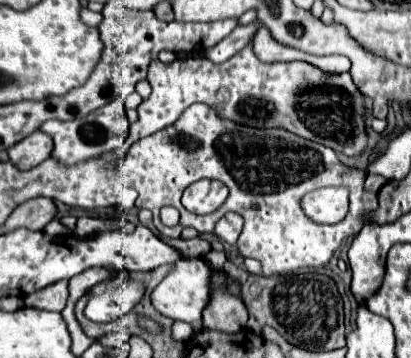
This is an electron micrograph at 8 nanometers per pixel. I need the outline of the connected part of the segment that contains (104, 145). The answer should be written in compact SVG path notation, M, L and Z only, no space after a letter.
M114 99L108 105L100 107L98 111L92 111L84 119L70 119L70 121L46 121L42 123L42 131L54 139L52 157L58 159L62 165L78 165L86 159L94 159L98 155L104 155L108 151L116 151L124 145L128 135L128 117L126 117L126 105L124 99Z

